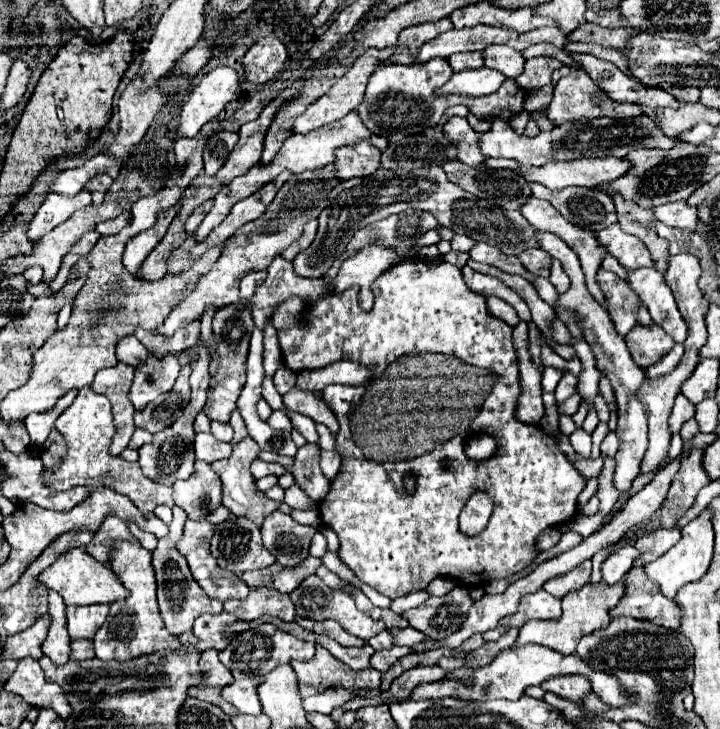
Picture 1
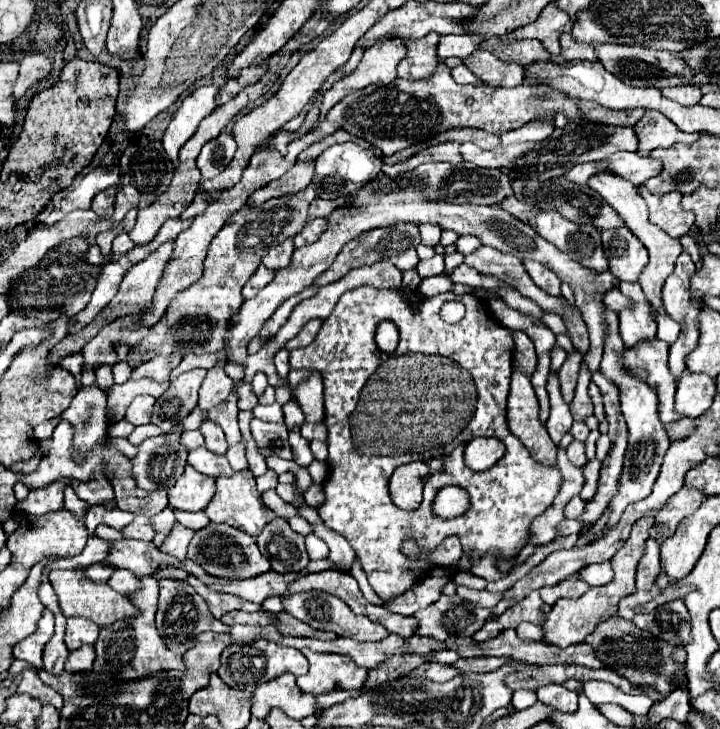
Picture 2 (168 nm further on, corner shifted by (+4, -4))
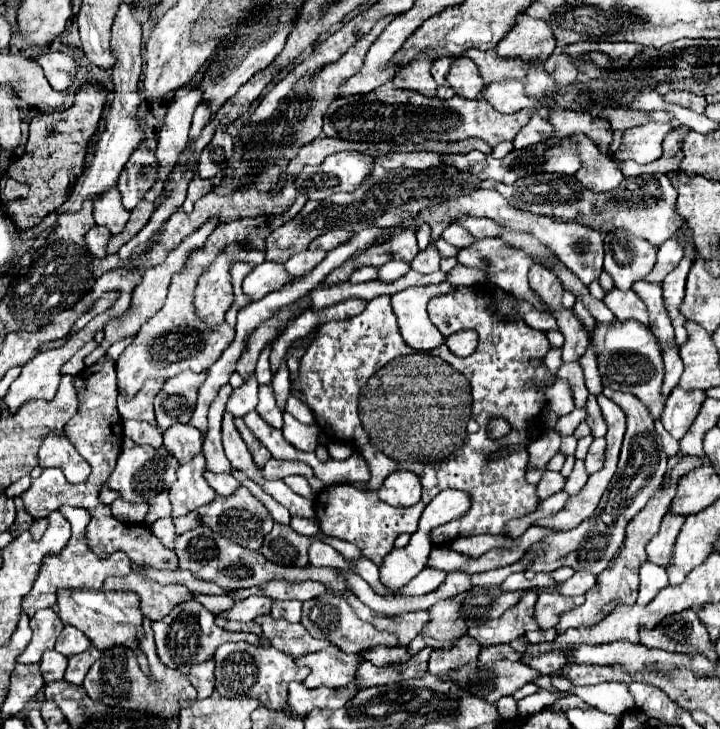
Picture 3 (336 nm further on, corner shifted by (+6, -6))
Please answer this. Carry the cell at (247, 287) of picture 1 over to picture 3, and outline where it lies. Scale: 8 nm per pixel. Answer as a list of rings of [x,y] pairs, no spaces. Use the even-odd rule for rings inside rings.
[[[262,262],[244,278],[242,290],[252,302],[256,302],[268,292],[280,290],[286,282],[290,282],[290,278],[286,278],[286,270],[282,270],[282,264]]]

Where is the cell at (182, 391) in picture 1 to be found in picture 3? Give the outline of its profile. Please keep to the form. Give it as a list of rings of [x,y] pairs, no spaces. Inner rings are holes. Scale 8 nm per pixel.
[[[182,372],[170,378],[160,394],[154,398],[156,422],[160,430],[168,430],[172,424],[188,424],[196,404],[198,386],[202,386],[206,372]]]

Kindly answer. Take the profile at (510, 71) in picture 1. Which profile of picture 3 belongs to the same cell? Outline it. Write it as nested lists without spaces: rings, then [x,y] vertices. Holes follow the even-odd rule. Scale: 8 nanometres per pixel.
[[[460,56],[452,62],[446,82],[456,90],[456,94],[464,94],[464,98],[478,98],[486,86],[478,66],[466,56]]]

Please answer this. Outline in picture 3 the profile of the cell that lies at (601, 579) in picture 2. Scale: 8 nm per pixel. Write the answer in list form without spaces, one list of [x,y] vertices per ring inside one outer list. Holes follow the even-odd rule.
[[[578,570],[570,580],[556,584],[556,590],[566,596],[578,596],[578,594],[586,594],[590,588],[594,588],[594,584],[596,584],[596,574]]]

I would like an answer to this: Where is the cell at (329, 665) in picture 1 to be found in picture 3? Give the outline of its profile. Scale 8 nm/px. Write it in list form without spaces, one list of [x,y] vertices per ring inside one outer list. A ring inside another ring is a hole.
[[[328,646],[320,652],[300,656],[298,664],[306,664],[312,672],[304,680],[306,688],[344,688],[354,680],[354,674],[360,666],[358,654],[346,654],[336,646]]]

